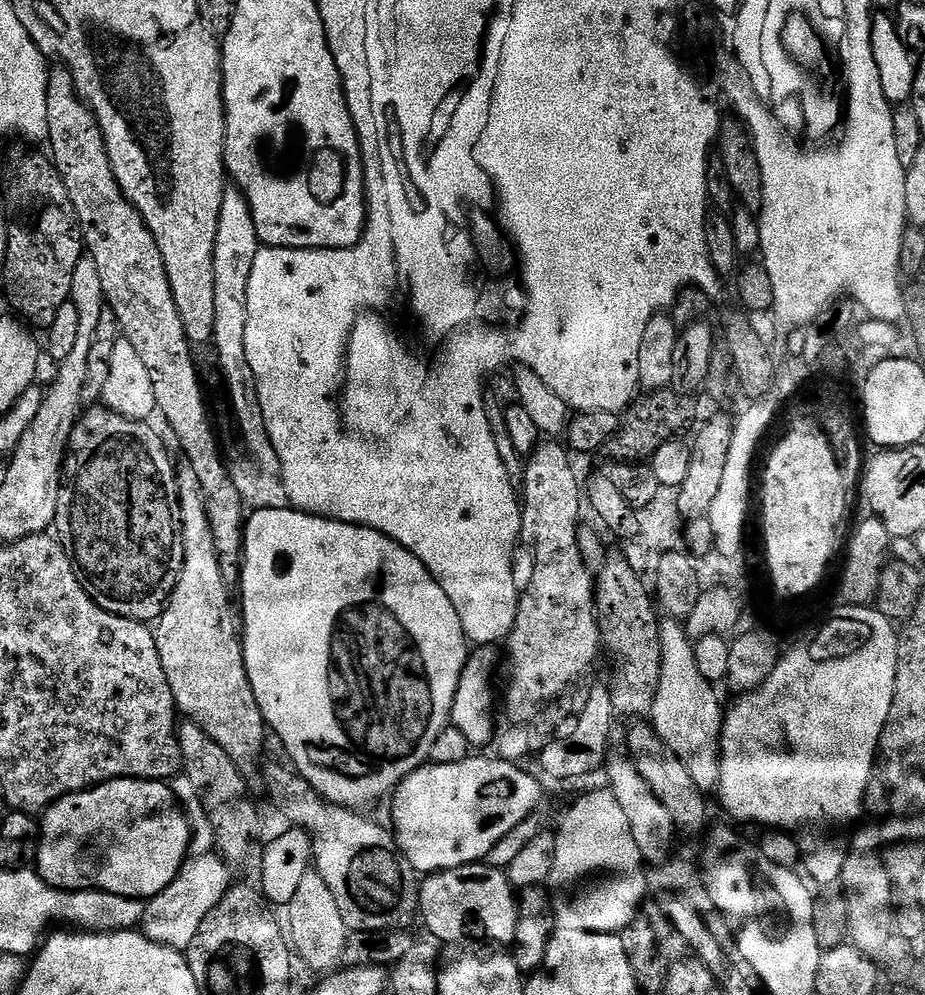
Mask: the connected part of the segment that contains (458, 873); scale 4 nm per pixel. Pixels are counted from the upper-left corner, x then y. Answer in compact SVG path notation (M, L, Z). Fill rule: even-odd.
M487 862L463 864L460 868L425 875L419 886L418 916L421 921L424 919L433 941L456 946L467 941L464 939L468 932L473 941L491 942L496 946L508 946L515 941L520 906L512 883L501 869L492 868Z

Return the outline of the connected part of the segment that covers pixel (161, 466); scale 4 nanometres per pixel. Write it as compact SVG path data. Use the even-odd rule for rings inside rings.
M92 406L87 409L88 413L81 415L79 419L73 423L70 429L70 435L67 437L66 440L66 455L64 457L64 467L62 469L62 475L60 478L60 482L58 485L58 491L56 494L56 514L54 517L54 525L56 524L56 532L55 535L58 537L61 544L63 544L64 549L68 551L68 555L71 556L73 564L76 565L76 575L80 577L80 583L84 585L85 588L88 589L89 592L92 593L93 597L99 598L101 601L104 602L112 602L108 600L136 600L139 596L148 596L151 594L152 591L155 590L156 587L159 586L160 583L164 580L164 575L168 572L168 563L172 560L172 548L173 552L174 549L177 547L178 544L178 520L177 517L174 515L174 504L168 501L168 483L173 483L174 480L174 472L172 476L172 460L168 457L168 452L164 449L164 440L162 437L159 436L158 433L155 432L154 429L151 428L151 423L136 420L130 416L124 416L121 413L114 412L108 407L105 406Z

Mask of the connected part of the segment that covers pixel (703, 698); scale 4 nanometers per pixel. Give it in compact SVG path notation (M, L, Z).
M665 619L660 625L660 681L650 723L668 746L678 754L682 766L694 778L705 794L715 793L720 787L720 731L724 728L725 713L720 712L720 700L716 697L713 681L702 678L698 670L696 649L685 625Z

